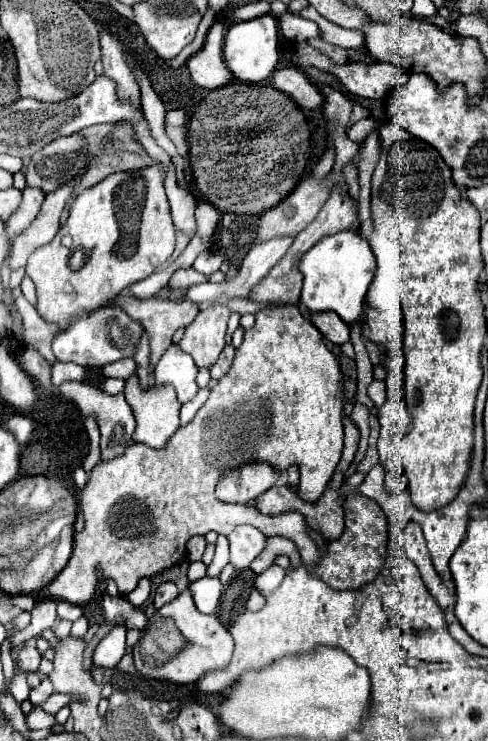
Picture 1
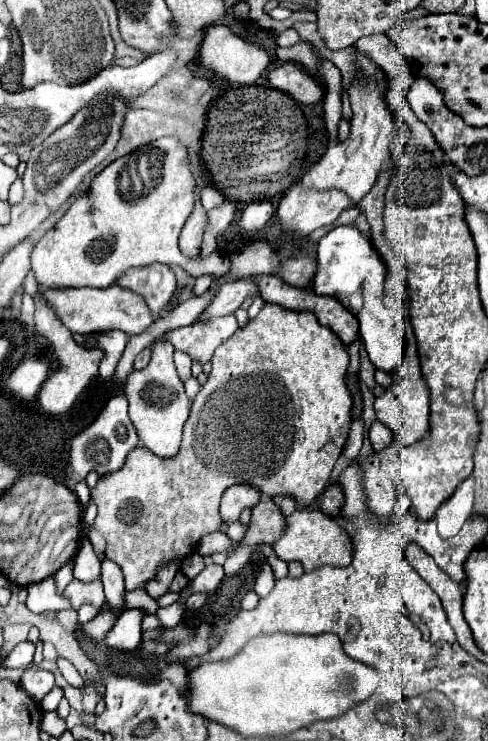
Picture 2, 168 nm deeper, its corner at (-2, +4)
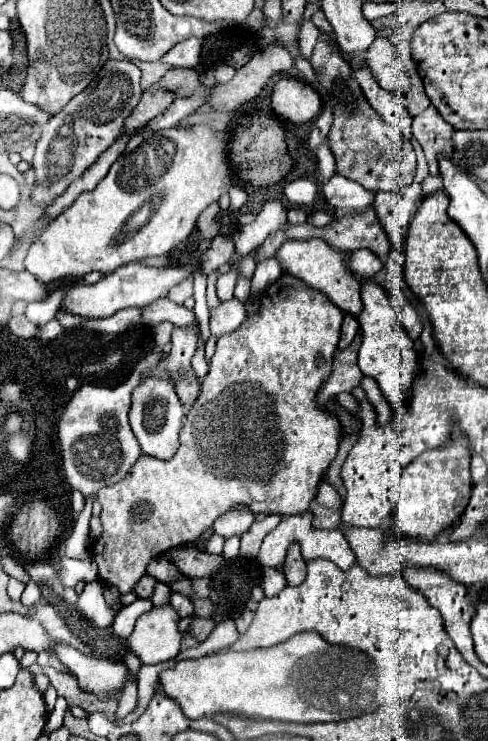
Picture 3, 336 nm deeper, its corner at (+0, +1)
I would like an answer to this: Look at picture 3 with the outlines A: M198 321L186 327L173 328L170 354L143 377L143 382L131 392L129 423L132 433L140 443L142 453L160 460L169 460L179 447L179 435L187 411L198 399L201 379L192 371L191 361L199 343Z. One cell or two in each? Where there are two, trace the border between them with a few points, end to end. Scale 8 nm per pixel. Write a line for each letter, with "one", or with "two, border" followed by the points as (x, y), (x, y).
A: two, border (150, 375), (165, 373), (168, 375), (173, 382), (185, 412)

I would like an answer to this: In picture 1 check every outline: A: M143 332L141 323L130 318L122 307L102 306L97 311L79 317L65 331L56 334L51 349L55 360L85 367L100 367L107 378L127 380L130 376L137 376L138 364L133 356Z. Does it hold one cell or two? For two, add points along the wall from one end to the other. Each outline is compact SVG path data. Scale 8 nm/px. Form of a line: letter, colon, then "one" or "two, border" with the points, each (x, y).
A: two, border (132, 358), (125, 357), (109, 362), (101, 368)

